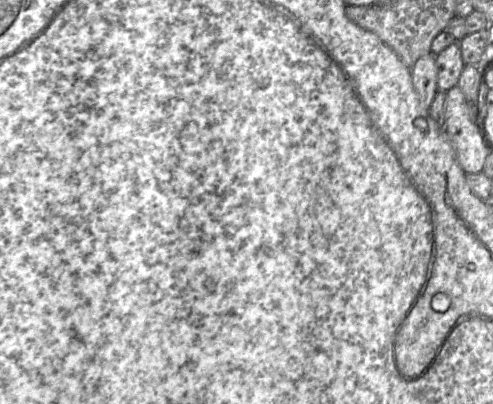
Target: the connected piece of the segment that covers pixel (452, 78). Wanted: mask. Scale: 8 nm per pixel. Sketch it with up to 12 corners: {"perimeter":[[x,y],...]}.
{"perimeter":[[459,42],[435,55],[438,90],[458,85],[465,63]]}

